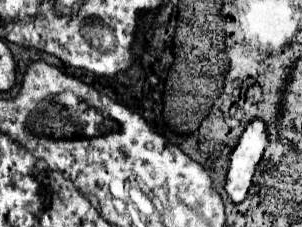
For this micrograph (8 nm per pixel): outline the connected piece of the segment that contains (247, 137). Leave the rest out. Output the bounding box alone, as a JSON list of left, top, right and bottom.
[225,118,269,204]

